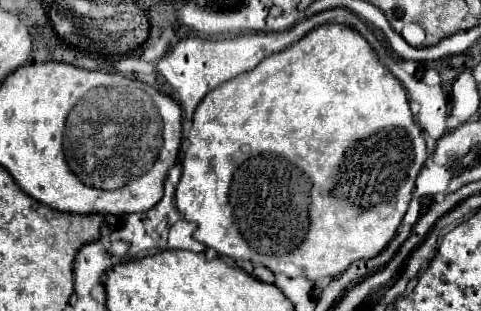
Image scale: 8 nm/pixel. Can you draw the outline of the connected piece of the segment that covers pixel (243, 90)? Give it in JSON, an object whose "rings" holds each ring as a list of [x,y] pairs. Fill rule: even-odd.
{"rings":[[[322,24],[314,28],[310,34],[306,34],[294,46],[288,46],[286,50],[272,54],[270,58],[264,58],[254,70],[238,78],[232,78],[230,82],[214,88],[210,94],[206,94],[206,98],[202,98],[194,112],[192,130],[188,134],[188,148],[182,160],[182,176],[176,186],[176,206],[186,220],[198,224],[194,238],[224,256],[230,256],[234,260],[236,258],[252,260],[254,264],[262,264],[270,268],[274,274],[284,274],[288,278],[296,276],[304,276],[308,280],[318,280],[324,276],[336,278],[352,262],[362,258],[368,260],[380,254],[386,248],[386,244],[394,238],[396,228],[400,226],[404,212],[408,208],[410,194],[414,190],[414,180],[427,158],[424,136],[420,128],[414,124],[406,90],[398,82],[398,78],[394,78],[380,64],[370,44],[354,28],[346,24]],[[278,234],[290,234],[294,242],[286,246],[286,242],[278,242]]]}

